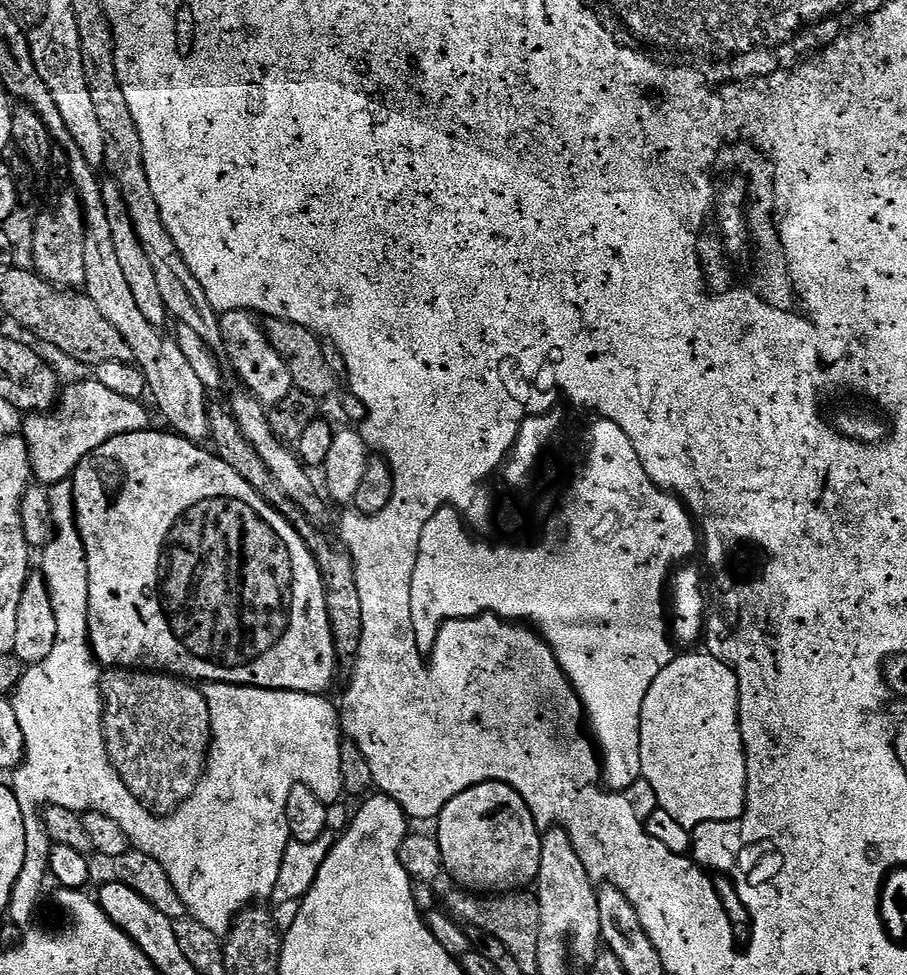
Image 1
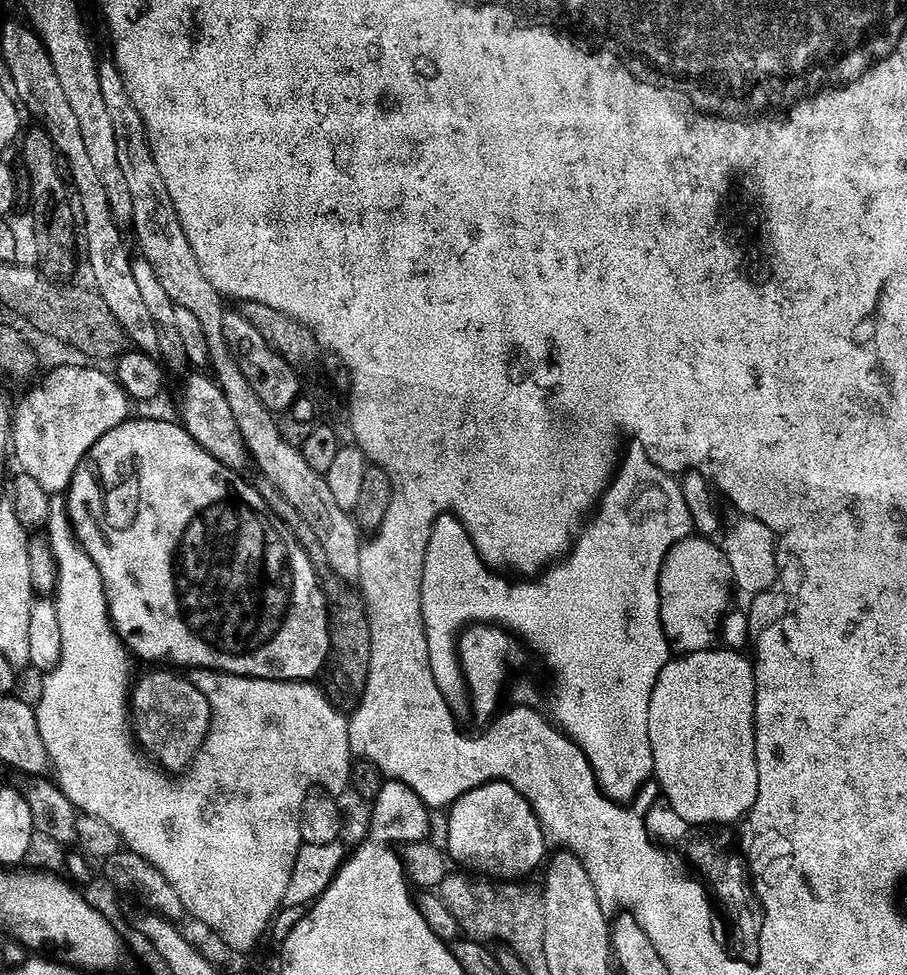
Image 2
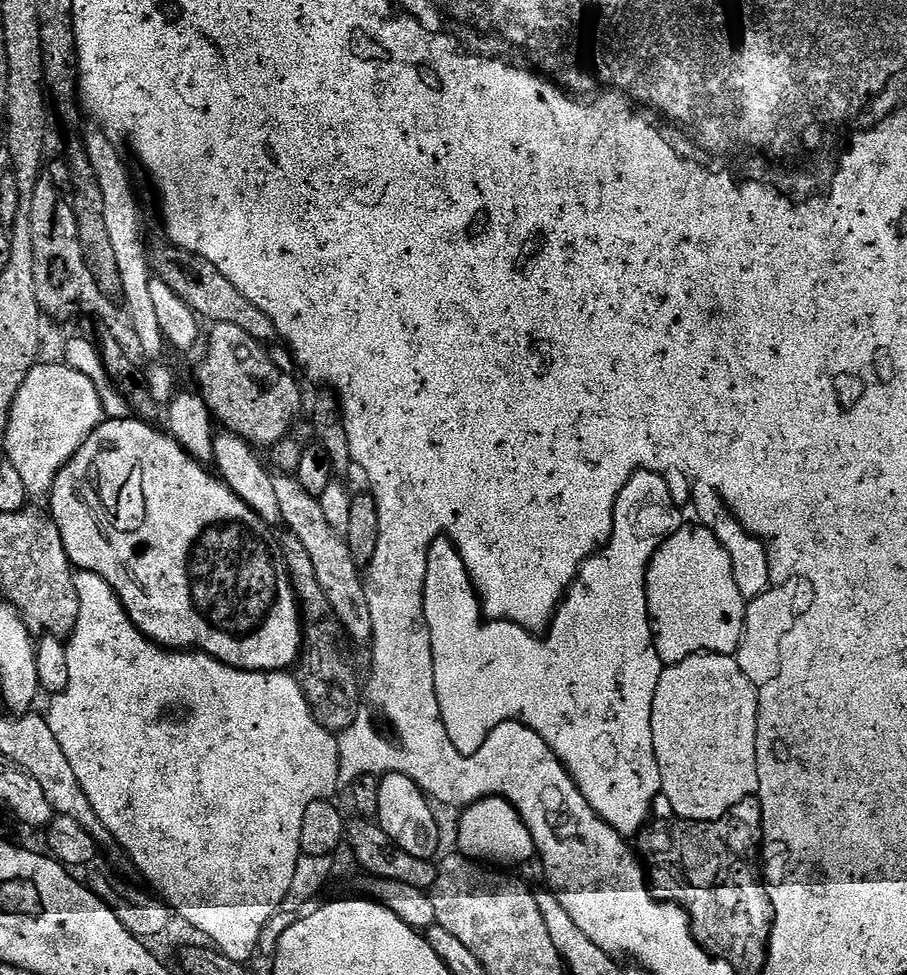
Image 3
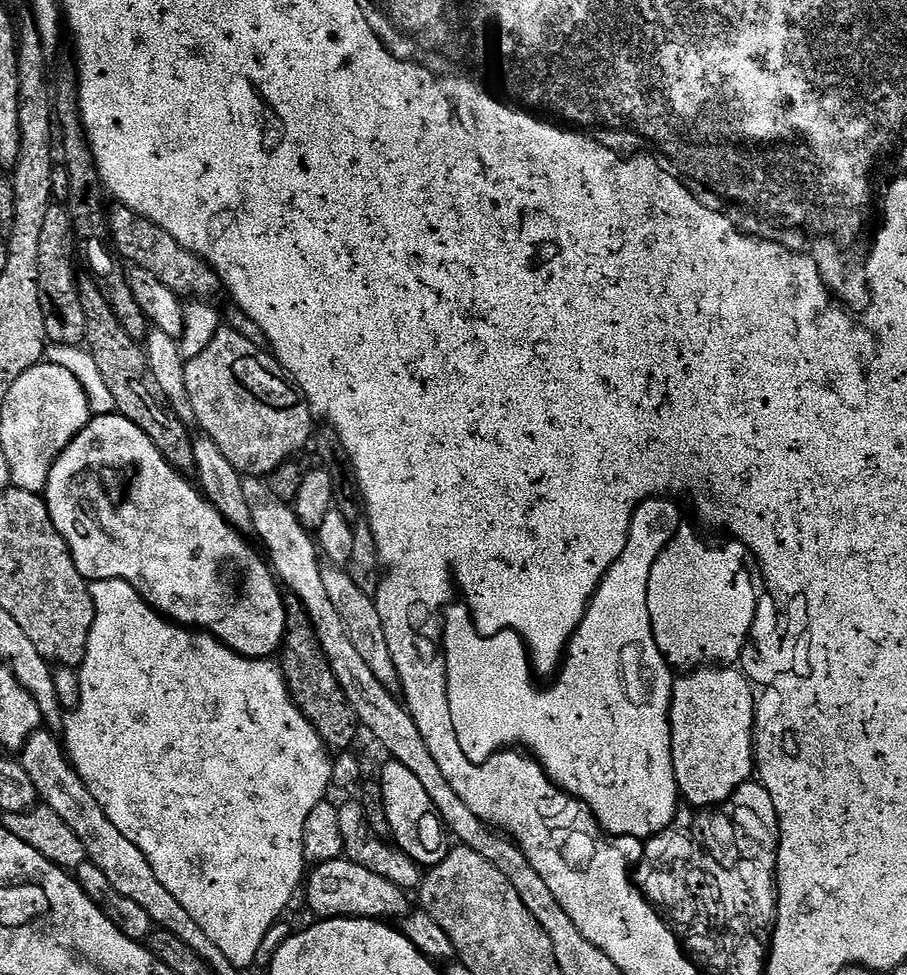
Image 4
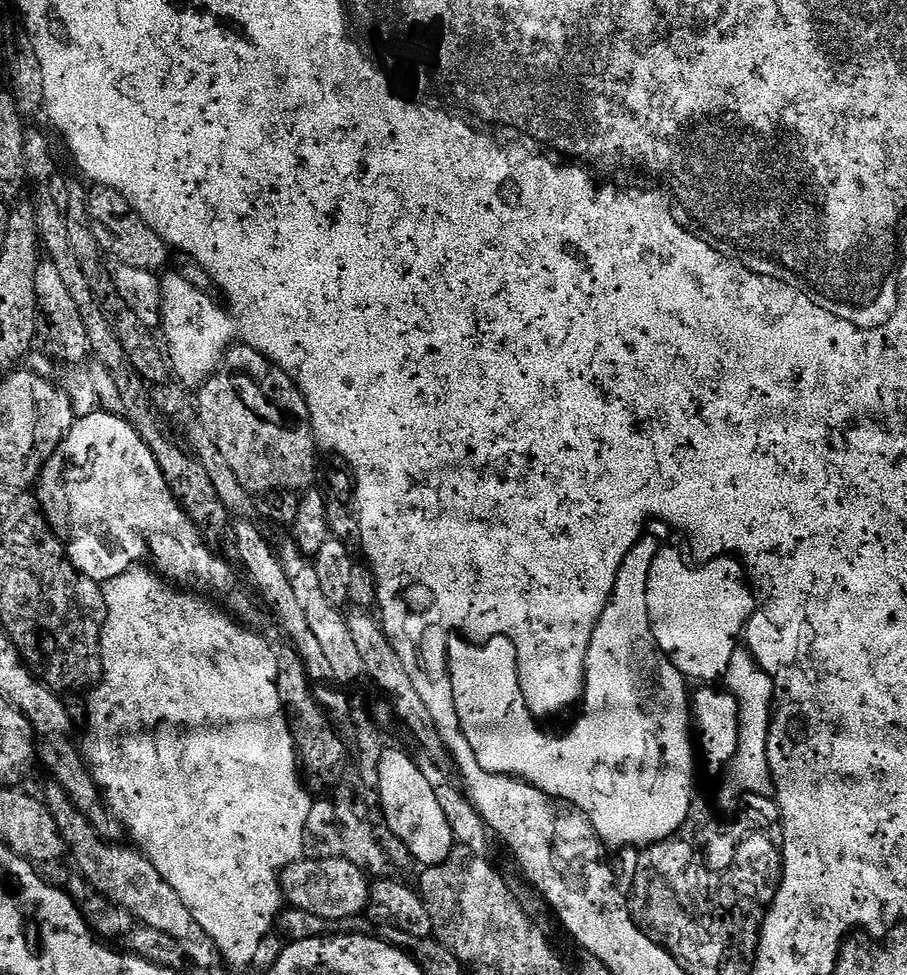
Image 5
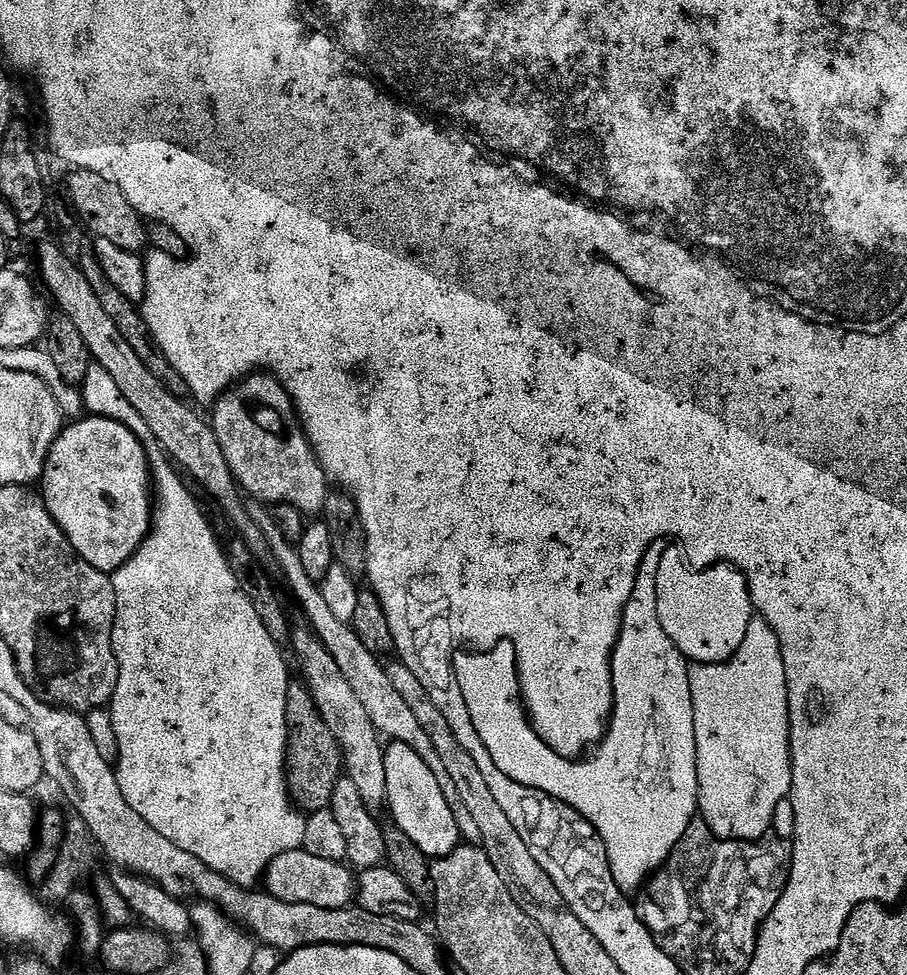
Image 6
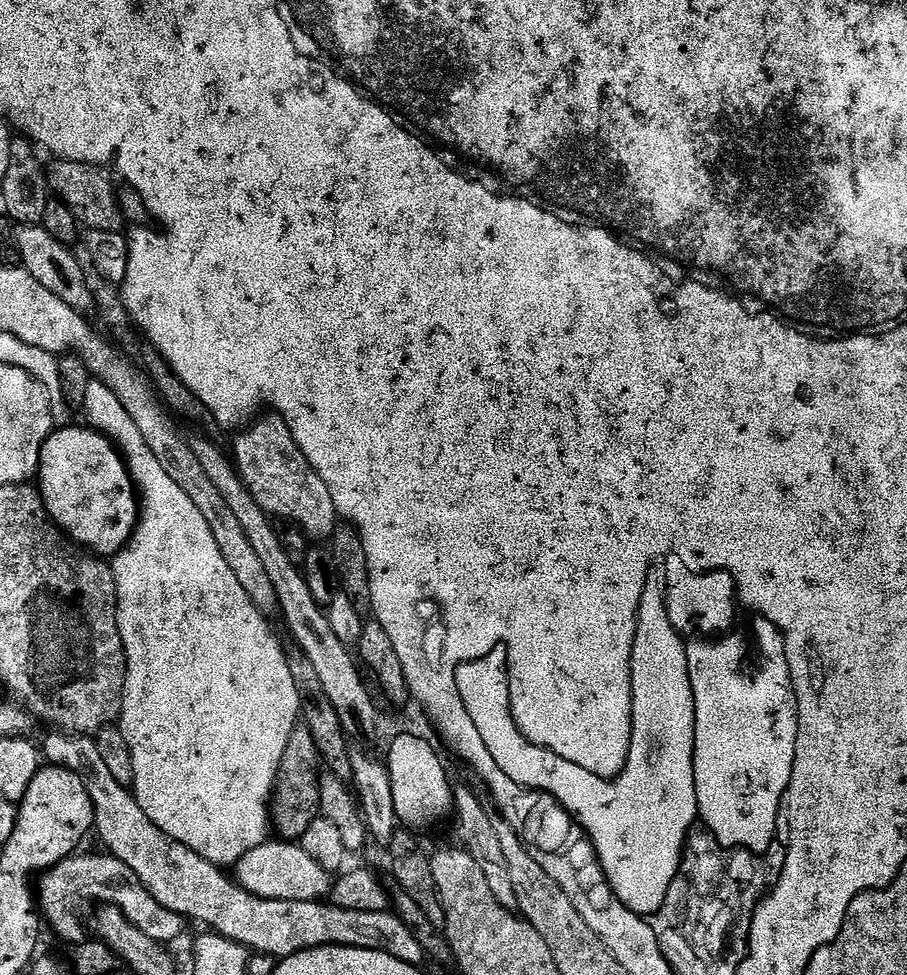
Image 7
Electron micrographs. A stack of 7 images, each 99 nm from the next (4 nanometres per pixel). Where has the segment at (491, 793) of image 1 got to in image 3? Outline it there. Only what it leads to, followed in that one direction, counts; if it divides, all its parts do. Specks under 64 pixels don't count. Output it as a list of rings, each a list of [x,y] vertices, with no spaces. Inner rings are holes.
[[[485,797],[478,803],[467,805],[458,824],[459,853],[477,862],[498,862],[508,866],[524,864],[537,855],[531,830],[521,816],[503,797]]]

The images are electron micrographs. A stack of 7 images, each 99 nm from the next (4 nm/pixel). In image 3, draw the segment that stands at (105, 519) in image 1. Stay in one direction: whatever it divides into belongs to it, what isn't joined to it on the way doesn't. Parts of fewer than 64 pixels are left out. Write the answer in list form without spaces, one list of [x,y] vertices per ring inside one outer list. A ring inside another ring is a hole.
[[[105,419],[72,455],[70,462],[66,462],[66,466],[57,474],[52,484],[50,515],[62,534],[68,561],[72,563],[73,569],[93,572],[102,577],[116,591],[117,598],[142,635],[161,648],[204,652],[218,662],[247,672],[283,672],[291,669],[291,664],[293,667],[299,661],[304,647],[304,629],[300,615],[301,603],[294,594],[291,580],[288,579],[284,551],[280,548],[278,536],[272,533],[265,517],[254,514],[254,510],[250,510],[250,506],[246,506],[246,502],[242,502],[238,494],[230,491],[219,475],[211,476],[209,469],[194,459],[171,434],[164,430],[155,432],[150,425],[143,424],[143,419],[136,419],[138,420]]]

